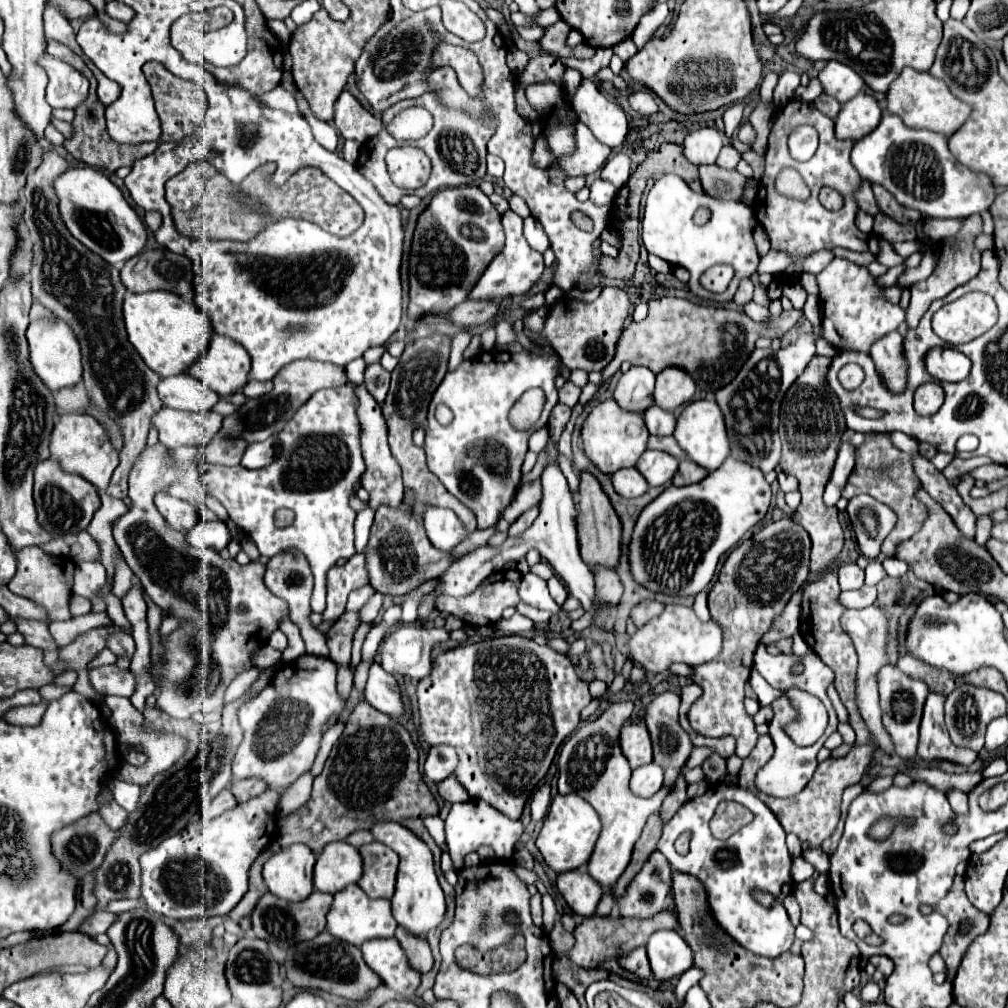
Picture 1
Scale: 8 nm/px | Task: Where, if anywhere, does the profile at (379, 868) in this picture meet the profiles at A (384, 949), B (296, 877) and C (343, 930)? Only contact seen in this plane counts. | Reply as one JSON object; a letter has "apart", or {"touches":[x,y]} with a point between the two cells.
{"A":"apart","B":"apart","C":{"touches":[369,896]}}

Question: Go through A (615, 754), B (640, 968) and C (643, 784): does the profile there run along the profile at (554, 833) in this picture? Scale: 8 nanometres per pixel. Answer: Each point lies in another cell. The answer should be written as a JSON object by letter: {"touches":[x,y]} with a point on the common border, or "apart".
{"A":{"touches":[597,815]},"B":"apart","C":"apart"}

